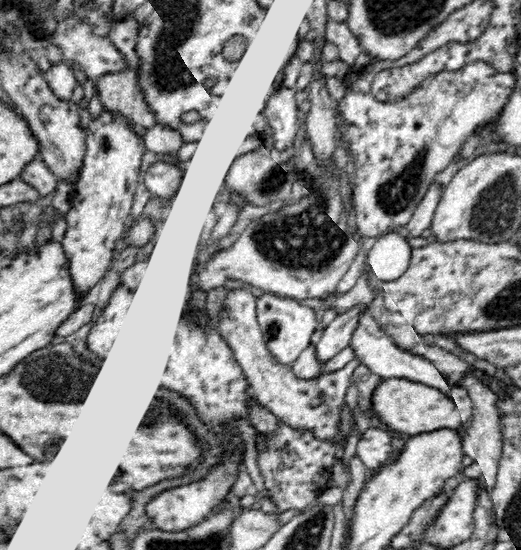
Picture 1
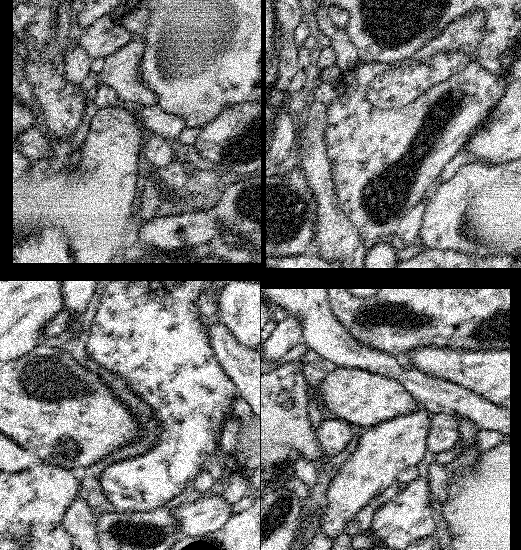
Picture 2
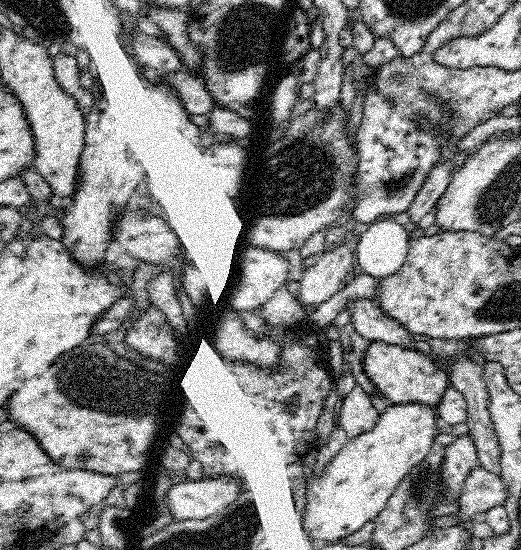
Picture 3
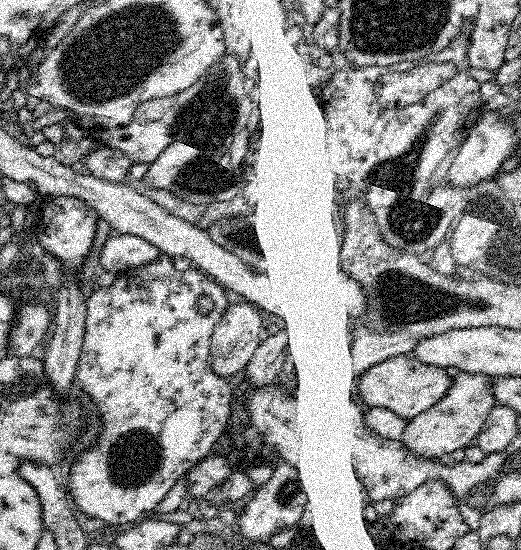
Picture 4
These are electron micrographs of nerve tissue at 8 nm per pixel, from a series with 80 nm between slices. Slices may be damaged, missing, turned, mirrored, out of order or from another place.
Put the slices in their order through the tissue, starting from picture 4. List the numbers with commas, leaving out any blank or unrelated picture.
4, 2, 1, 3

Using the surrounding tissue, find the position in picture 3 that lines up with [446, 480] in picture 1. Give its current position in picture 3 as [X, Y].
[425, 447]

